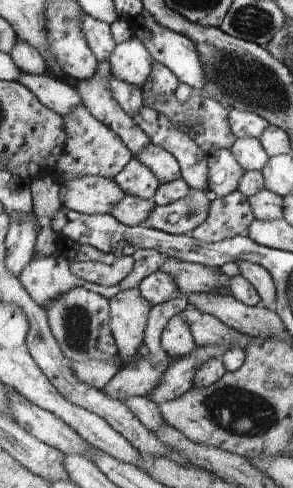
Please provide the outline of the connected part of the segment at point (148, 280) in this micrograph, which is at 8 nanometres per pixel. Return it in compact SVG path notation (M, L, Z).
M162 271L147 276L138 286L140 294L152 306L159 305L181 296L175 278Z

